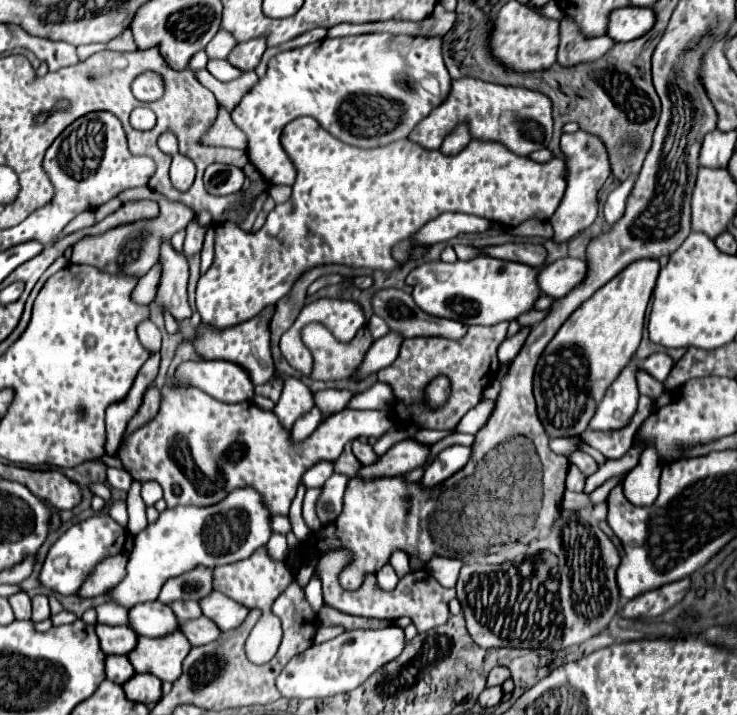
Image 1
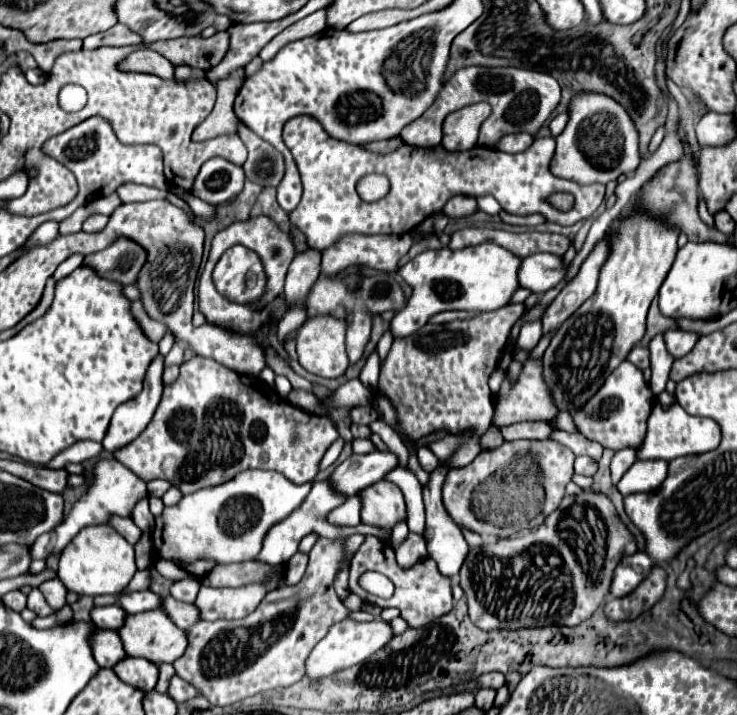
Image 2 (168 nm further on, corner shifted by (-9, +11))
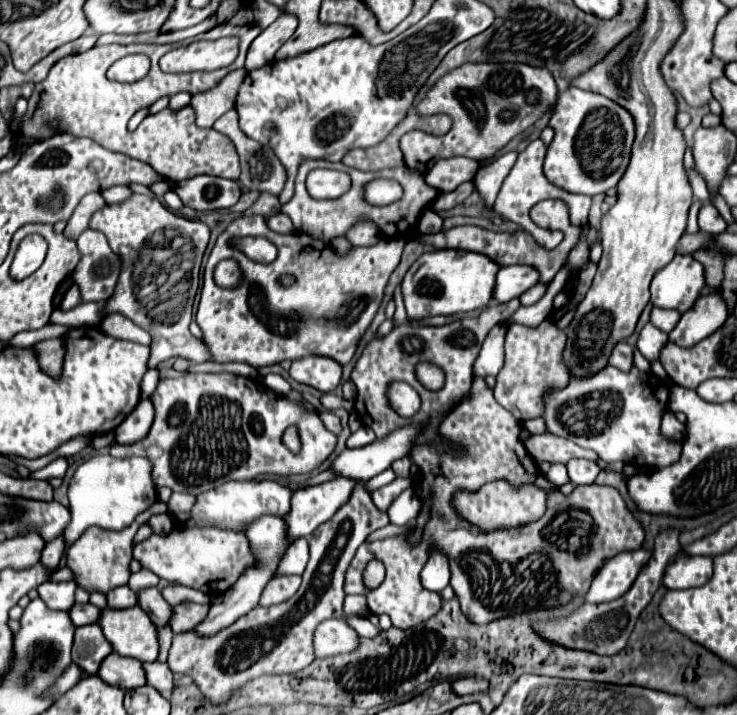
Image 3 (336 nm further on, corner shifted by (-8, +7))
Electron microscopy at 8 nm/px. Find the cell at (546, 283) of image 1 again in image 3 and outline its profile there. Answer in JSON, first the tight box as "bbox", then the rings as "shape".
{"bbox":[494,265,538,303],"shape":[[[512,265],[512,267],[500,267],[496,273],[496,285],[494,285],[494,301],[506,303],[514,297],[520,297],[526,289],[534,287],[538,283],[538,271],[526,265]]]}

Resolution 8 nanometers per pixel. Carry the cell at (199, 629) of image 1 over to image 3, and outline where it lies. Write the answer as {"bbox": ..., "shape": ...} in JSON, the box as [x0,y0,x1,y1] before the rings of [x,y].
{"bbox":[138,587,172,627],"shape":[[[156,587],[140,589],[138,591],[138,605],[154,621],[156,627],[168,625],[168,619],[172,615],[172,607],[162,599],[162,595]]]}

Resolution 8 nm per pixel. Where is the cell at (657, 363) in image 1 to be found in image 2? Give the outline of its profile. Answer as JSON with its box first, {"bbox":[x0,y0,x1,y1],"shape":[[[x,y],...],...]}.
{"bbox":[665,329,699,357],"shape":[[[681,329],[667,331],[667,333],[665,333],[667,351],[669,351],[673,357],[683,357],[685,353],[689,353],[689,351],[693,349],[693,345],[697,343],[697,339],[699,339],[697,333],[689,333],[689,331],[681,331]]]}

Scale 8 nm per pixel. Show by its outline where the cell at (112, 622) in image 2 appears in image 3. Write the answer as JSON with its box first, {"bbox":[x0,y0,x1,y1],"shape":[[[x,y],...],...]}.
{"bbox":[68,603,100,627],"shape":[[[76,603],[76,605],[74,605],[74,609],[70,609],[70,611],[68,611],[68,615],[70,615],[70,621],[72,621],[76,627],[82,627],[82,625],[98,623],[100,609],[98,609],[98,607],[94,607],[94,605],[90,605],[90,603],[86,603],[86,605]]]}

